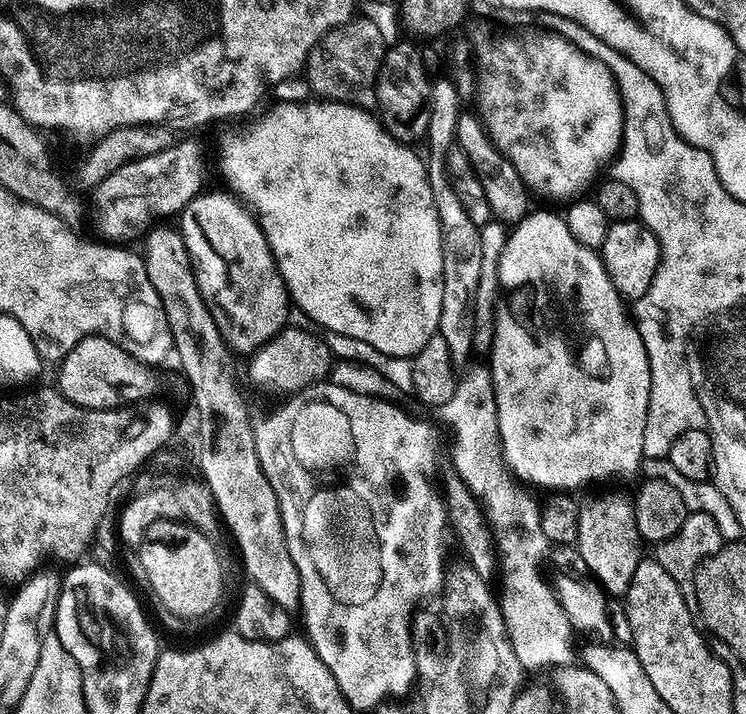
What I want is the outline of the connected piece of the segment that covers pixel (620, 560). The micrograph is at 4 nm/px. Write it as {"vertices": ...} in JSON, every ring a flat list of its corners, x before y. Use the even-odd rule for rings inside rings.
{"vertices":[[592,500,583,505,576,517,575,547,580,547,578,559,585,569,594,577,597,584,609,597,623,597,630,586,630,578,634,578,634,570,638,570,638,562,642,559,642,541,636,525,636,509,633,501,628,500]]}

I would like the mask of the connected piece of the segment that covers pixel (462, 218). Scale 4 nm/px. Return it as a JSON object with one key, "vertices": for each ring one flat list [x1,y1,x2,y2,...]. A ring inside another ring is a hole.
{"vertices":[[435,77,432,80,431,98,429,100,428,113,430,122,426,133,426,145,428,144,428,156,426,155,425,168,430,182,431,197,434,198,435,209,438,210,439,226,442,230,442,252,478,252,482,250,482,238,480,237,480,225,471,221,470,216,462,207,453,184,449,180,446,170,446,158,449,150,455,145,457,120,462,111,462,101,457,94,451,77]]}

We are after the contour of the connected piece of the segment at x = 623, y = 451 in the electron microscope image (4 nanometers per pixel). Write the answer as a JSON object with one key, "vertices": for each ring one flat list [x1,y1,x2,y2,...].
{"vertices":[[532,210,509,231,508,241,502,250,498,266,498,278,502,299,496,306,490,371,492,386,496,391,500,445,504,448,504,459,512,469,513,475,525,485,537,484,540,488,552,488,548,490,555,490,560,494,572,494,575,493,575,488,584,488,587,484,600,484,603,480,628,480,632,475,636,476,641,471,641,464,645,459,646,414,652,391,650,362,647,360,646,346,643,345,639,330,636,328,636,321,630,315,624,297,614,286,614,282,610,282,603,259,593,249,582,246,582,242,578,242,574,234,570,234,563,215,555,216,552,212]]}

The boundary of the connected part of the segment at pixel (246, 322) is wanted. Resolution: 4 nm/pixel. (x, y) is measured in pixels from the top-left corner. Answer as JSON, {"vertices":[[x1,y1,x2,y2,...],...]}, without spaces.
{"vertices":[[227,191,207,192,196,196,189,204,179,209,178,231,187,248,199,294,206,302,219,332,235,353,251,354,284,330,288,322,286,320,290,297,256,217,237,197]]}

